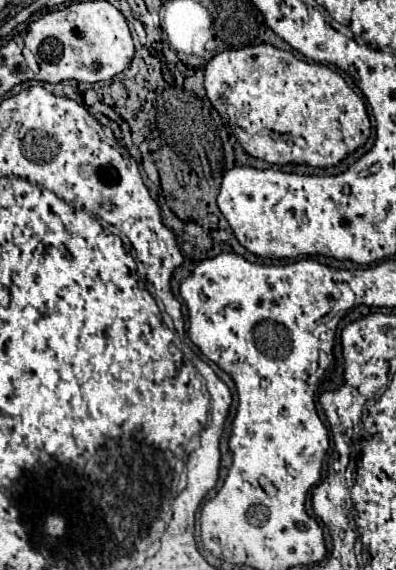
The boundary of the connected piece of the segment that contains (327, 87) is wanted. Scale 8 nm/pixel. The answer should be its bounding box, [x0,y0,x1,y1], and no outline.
[205,45,371,169]

